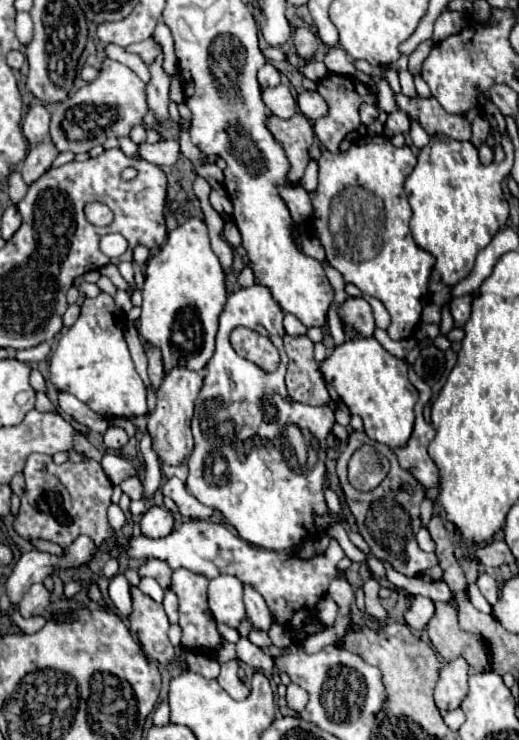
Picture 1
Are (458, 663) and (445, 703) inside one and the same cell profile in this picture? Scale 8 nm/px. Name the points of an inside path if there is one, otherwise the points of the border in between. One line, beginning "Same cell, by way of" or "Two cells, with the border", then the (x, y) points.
Same cell, by way of (443, 693)

